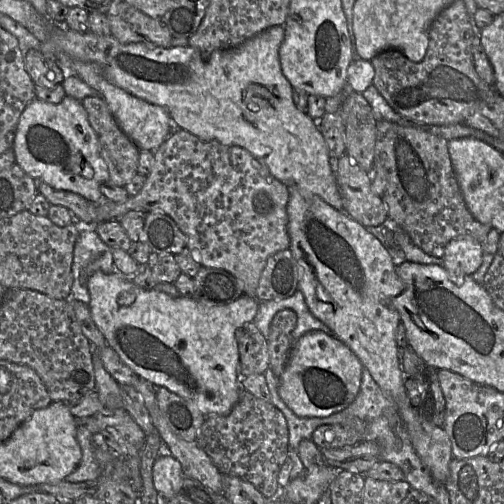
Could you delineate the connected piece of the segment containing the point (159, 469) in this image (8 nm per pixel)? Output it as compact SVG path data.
M163 452L152 467L155 490L163 499L171 499L181 488L185 478L181 464L170 454Z

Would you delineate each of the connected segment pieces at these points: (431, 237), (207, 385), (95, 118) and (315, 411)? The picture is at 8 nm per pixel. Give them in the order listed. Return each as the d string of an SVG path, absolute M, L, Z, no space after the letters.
M378 121L374 163L380 165L386 175L387 186L381 199L388 217L397 222L424 252L443 258L448 242L461 235L469 235L479 243L485 241L492 227L476 220L468 210L453 170L447 139L431 133L426 127Z
M117 271L93 273L87 280L87 287L93 321L106 344L137 376L180 396L195 405L205 416L224 416L231 412L241 393L236 332L245 323L253 322L260 303L256 298L243 294L230 304L205 304L189 296L171 297L156 289L144 290Z
M101 96L86 97L81 104L97 134L101 156L108 168L109 181L124 187L137 174L140 149L119 127Z
M310 331L298 338L279 377L278 394L299 417L327 417L346 409L356 399L364 366L334 335Z

